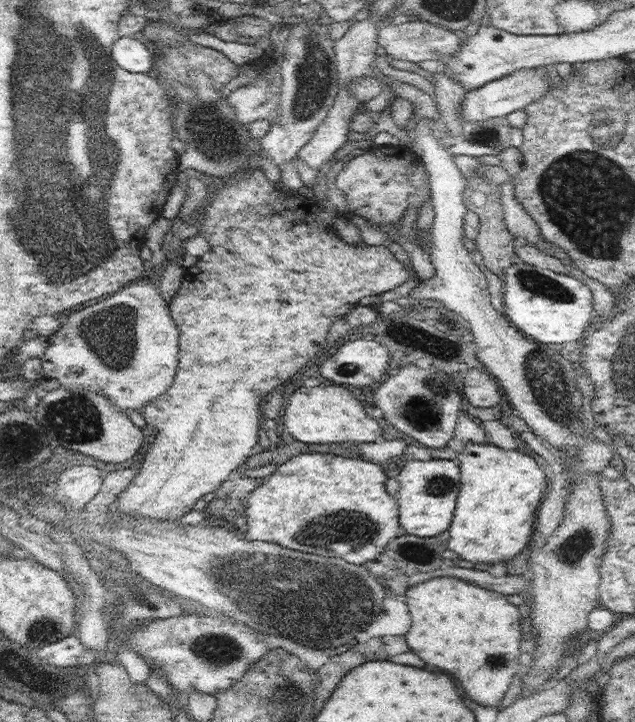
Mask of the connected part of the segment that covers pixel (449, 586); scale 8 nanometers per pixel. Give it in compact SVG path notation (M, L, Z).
M432 578L406 592L406 604L412 616L412 626L406 634L408 646L428 664L434 664L460 680L462 690L470 700L480 706L498 706L506 694L514 674L520 668L520 614L516 605L512 606L502 594L486 590L476 584L462 582L458 578Z

